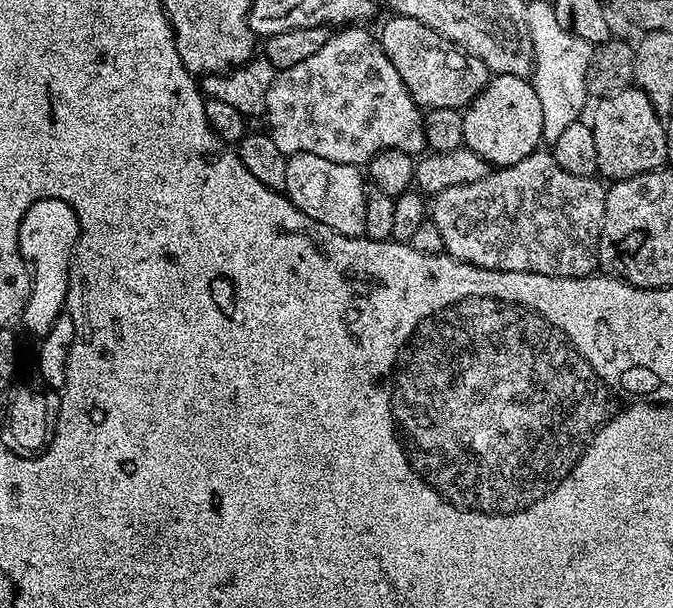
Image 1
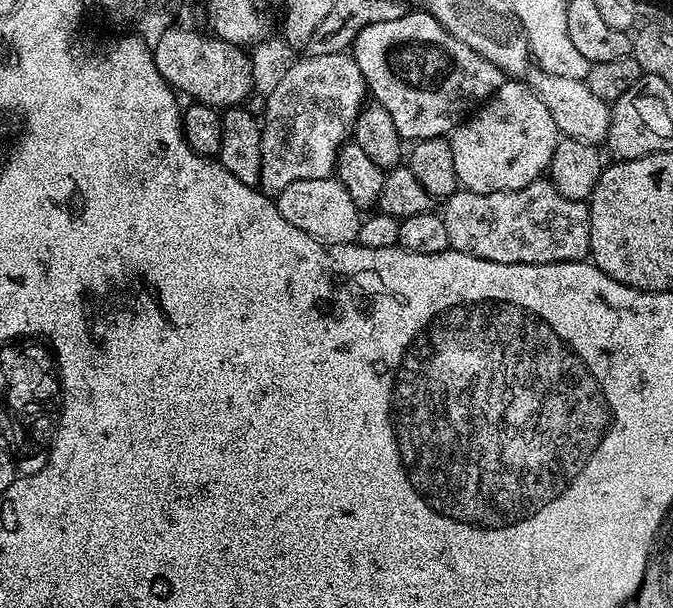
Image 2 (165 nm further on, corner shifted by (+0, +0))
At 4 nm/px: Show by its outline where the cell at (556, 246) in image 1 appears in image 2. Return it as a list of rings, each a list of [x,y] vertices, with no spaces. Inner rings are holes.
[[[541,178],[522,186],[522,190],[506,190],[494,194],[478,194],[457,190],[443,201],[442,215],[446,234],[450,234],[449,249],[465,252],[474,258],[503,264],[570,264],[580,262],[589,255],[590,214],[583,200],[562,198],[551,180]]]

